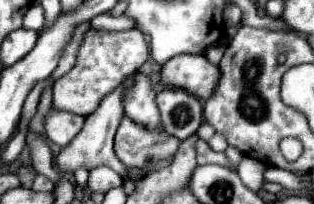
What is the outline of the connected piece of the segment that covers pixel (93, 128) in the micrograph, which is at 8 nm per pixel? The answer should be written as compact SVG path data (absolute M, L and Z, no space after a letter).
M125 78L123 84L121 84L117 90L113 90L111 94L107 94L107 96L103 98L103 102L99 104L99 108L85 118L85 126L83 126L83 130L71 140L71 146L61 148L59 156L55 158L55 166L57 166L63 174L73 174L73 172L79 170L79 168L93 170L93 166L109 166L109 168L113 168L115 172L119 172L121 178L131 178L131 174L135 174L133 170L129 170L127 166L123 166L123 164L117 160L115 152L113 152L113 136L115 136L115 130L117 130L117 126L119 126L119 122L121 122L121 118L123 118L123 104L121 104L121 100L123 100L123 90L125 90L125 86L127 86L129 82L131 82L131 80Z

